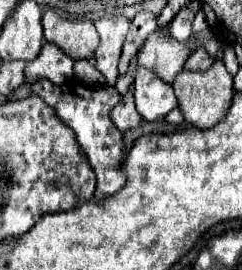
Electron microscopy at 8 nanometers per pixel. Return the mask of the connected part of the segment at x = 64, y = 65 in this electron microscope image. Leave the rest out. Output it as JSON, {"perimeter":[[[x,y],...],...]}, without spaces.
{"perimeter":[[[45,43],[35,61],[29,61],[25,67],[27,81],[35,77],[49,79],[55,85],[63,85],[73,77],[73,59],[67,57],[55,43]]]}

